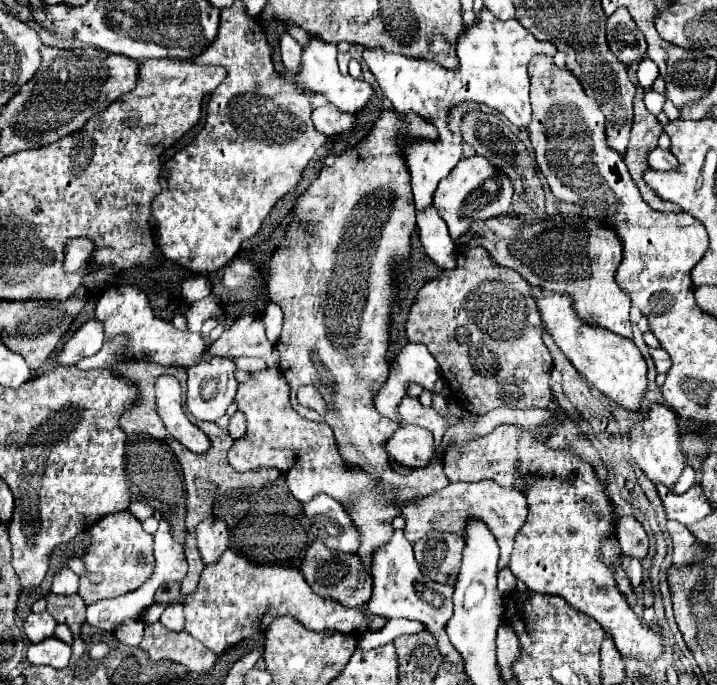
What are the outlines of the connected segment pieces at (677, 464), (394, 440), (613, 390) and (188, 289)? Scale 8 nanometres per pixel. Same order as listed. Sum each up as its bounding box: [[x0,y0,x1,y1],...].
[[630,404,686,488],[386,424,436,468],[532,288,648,412],[182,276,210,302]]

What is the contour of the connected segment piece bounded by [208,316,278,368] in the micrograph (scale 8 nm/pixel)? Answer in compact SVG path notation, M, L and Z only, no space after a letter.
M256 316L236 318L234 326L230 330L224 330L224 334L208 350L210 354L232 356L232 358L256 356L264 358L268 368L278 366L278 354L272 344L266 344L262 320Z

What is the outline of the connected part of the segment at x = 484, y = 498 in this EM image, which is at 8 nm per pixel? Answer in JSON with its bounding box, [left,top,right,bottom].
[400,480,528,570]

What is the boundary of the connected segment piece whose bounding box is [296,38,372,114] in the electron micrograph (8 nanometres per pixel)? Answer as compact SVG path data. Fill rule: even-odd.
M312 38L312 44L304 48L304 56L302 56L302 70L296 76L298 84L308 86L314 94L324 94L330 104L338 106L342 112L348 114L356 114L358 110L362 110L368 102L368 98L372 96L372 86L364 80L356 80L352 76L342 76L338 70L338 62L336 62L336 54L338 48L332 42L324 42L318 38Z

